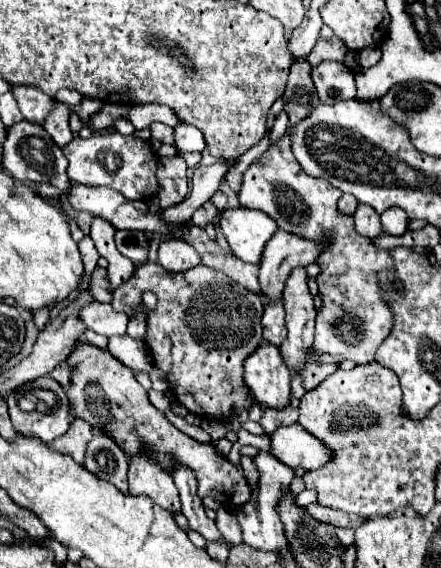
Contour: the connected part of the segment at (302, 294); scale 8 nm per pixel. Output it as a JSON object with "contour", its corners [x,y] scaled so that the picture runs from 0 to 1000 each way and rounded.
{"contour":[[[673,472],[655,482],[655,493],[642,507],[642,535],[646,535],[646,567],[655,574],[651,599],[633,609],[646,641],[673,655],[692,641],[692,627],[710,606],[714,588],[714,556],[719,546],[710,539],[710,521],[696,507],[696,475]]]}

